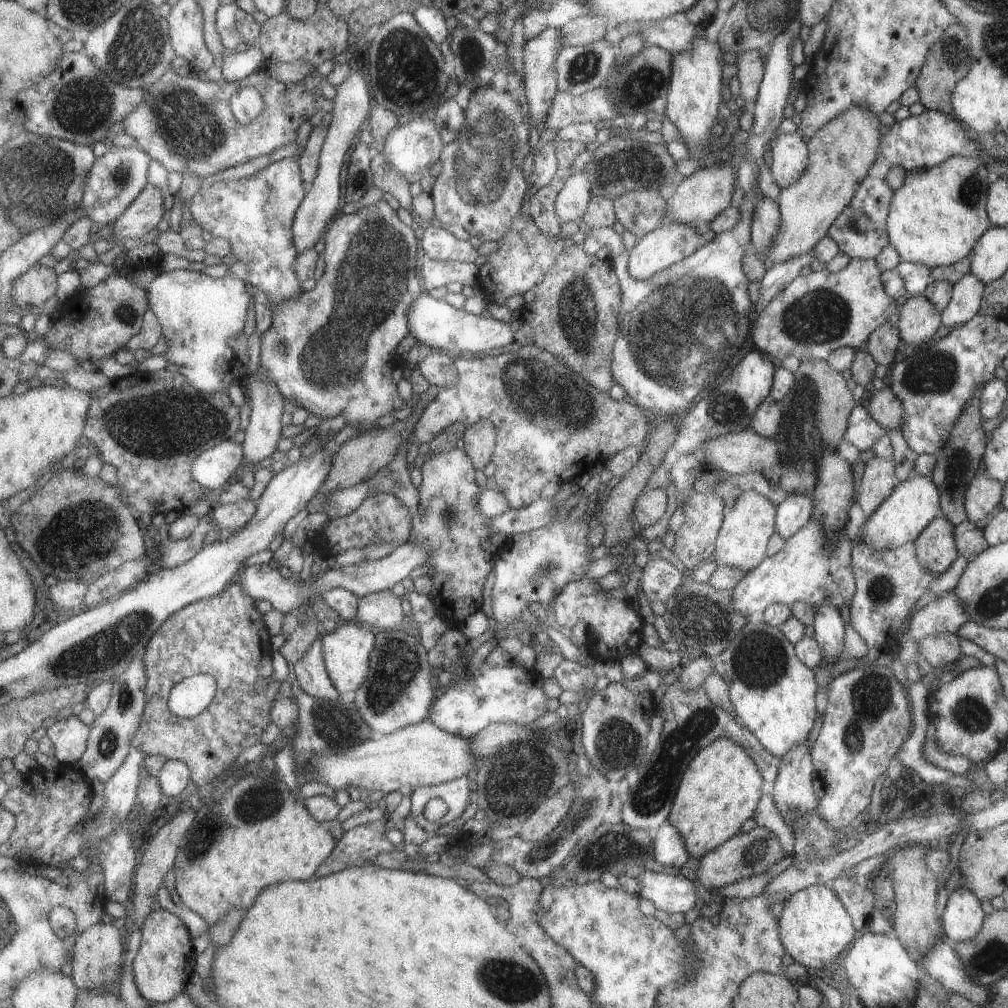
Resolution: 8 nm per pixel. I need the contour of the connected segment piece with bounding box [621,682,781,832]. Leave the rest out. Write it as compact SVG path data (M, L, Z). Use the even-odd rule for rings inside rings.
M677 682L673 686L669 686L667 694L663 696L661 718L665 720L661 744L655 748L655 752L651 754L649 760L643 760L639 764L639 780L641 782L637 786L629 788L629 792L623 798L623 812L621 812L623 824L629 824L633 828L653 828L659 832L661 826L669 820L669 816L673 812L677 790L687 772L687 766L703 748L707 748L709 744L713 744L719 738L731 738L753 758L753 762L761 768L767 792L775 784L781 758L769 754L759 744L759 740L749 732L749 728L745 728L737 720L737 716L733 712L729 712L713 702L713 698L705 692L703 686L697 686L695 690L687 690L687 692L683 692Z

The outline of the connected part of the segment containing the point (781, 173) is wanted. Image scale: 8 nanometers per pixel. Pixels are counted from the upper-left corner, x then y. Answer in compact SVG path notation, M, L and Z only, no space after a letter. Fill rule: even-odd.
M777 134L769 148L769 172L779 188L793 186L809 162L805 140L795 134Z

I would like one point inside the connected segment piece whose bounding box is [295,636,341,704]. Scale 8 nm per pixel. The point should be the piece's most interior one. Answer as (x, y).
(311, 671)

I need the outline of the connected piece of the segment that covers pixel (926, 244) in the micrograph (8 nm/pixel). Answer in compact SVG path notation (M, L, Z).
M949 156L923 170L905 170L903 184L893 190L887 208L885 234L889 246L873 258L881 274L895 270L899 262L923 264L931 270L969 256L977 240L991 228L985 208L989 180L991 174L981 158Z

